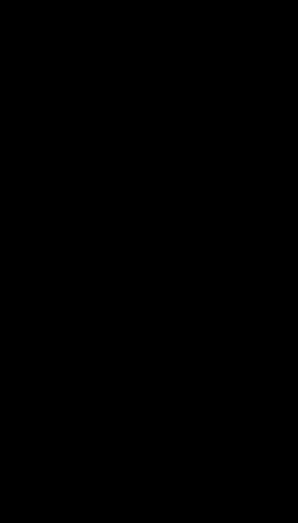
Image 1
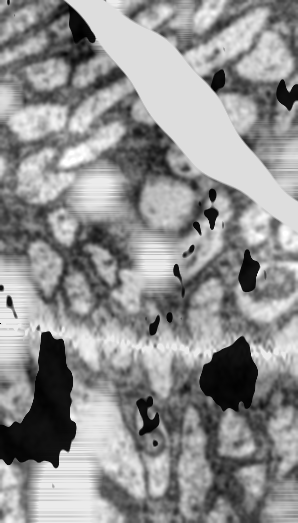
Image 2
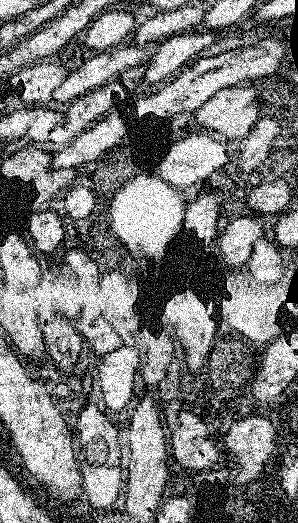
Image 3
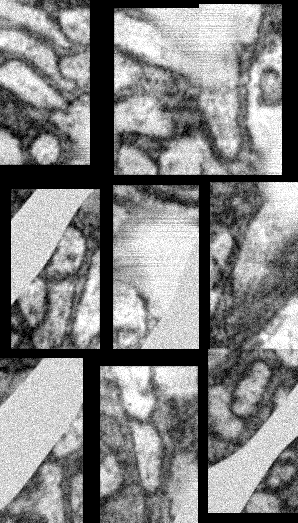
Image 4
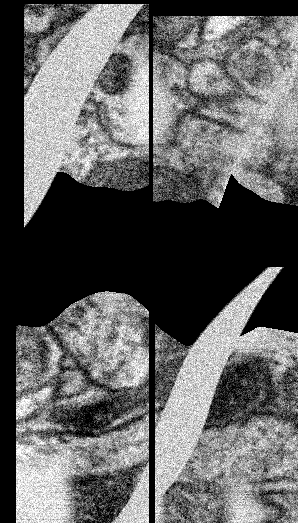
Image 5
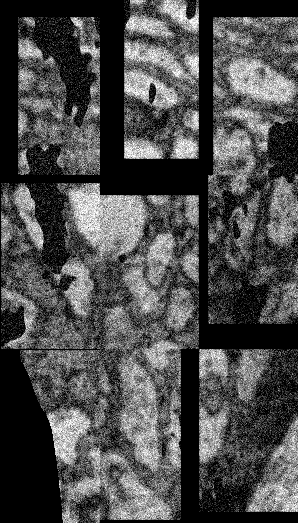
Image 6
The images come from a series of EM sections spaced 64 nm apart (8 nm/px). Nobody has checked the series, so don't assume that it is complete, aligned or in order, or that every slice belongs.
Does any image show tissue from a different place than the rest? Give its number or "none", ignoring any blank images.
5

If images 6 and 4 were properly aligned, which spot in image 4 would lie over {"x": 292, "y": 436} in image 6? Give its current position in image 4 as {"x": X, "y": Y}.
{"x": 278, "y": 318}

